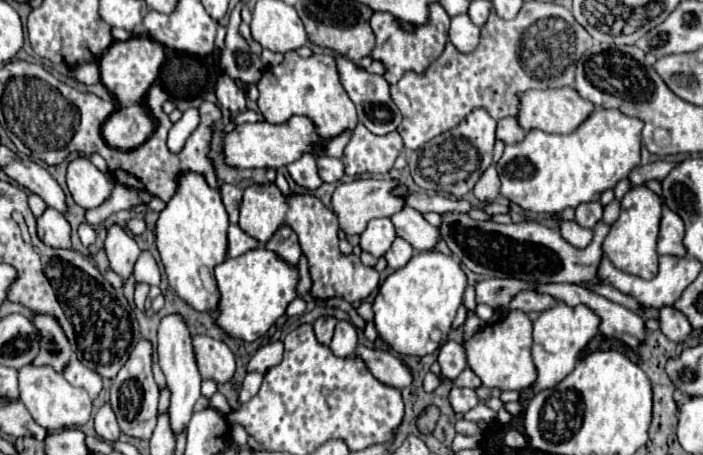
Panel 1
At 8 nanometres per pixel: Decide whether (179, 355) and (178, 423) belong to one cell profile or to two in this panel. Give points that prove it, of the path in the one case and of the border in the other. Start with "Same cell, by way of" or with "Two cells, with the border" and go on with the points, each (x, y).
Same cell, by way of (180, 389)

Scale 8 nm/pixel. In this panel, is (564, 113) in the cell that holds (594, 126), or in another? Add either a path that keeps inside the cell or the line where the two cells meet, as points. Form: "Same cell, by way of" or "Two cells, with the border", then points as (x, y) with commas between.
Two cells, with the border (526, 132), (529, 132), (531, 129), (541, 129), (545, 133), (568, 135), (573, 133), (575, 129), (578, 129), (596, 108)

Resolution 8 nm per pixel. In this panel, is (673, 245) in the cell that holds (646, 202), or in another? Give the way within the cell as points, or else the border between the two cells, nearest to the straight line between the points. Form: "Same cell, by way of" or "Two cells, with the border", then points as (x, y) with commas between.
Two cells, with the border (660, 256), (659, 252), (657, 251), (657, 241), (662, 217), (663, 199)

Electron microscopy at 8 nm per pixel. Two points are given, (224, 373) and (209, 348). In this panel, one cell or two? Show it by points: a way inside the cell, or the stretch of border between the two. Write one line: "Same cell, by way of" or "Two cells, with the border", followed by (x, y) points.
Same cell, by way of (214, 358)

